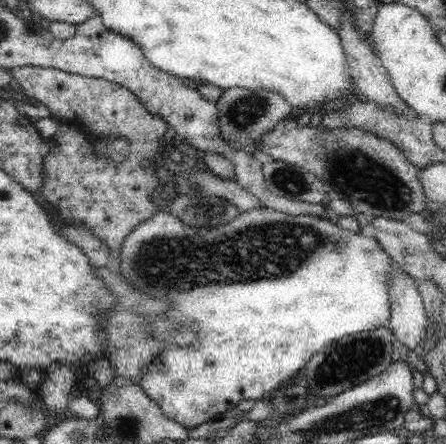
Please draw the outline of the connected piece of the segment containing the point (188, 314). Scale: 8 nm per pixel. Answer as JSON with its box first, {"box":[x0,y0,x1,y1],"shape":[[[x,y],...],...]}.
{"box":[121,211,395,428],"shape":[[[165,211],[153,214],[148,220],[140,223],[124,239],[121,255],[121,275],[133,286],[139,287],[157,297],[171,297],[173,307],[169,313],[175,315],[175,321],[195,321],[201,331],[201,343],[195,347],[161,348],[160,357],[163,357],[163,365],[156,370],[149,365],[142,369],[140,386],[146,394],[159,406],[161,412],[177,425],[185,428],[196,427],[203,423],[218,419],[220,415],[237,408],[237,403],[243,399],[268,399],[271,391],[279,385],[287,384],[299,369],[326,346],[347,336],[355,336],[358,333],[377,328],[390,327],[390,281],[394,278],[395,263],[393,258],[385,253],[380,245],[379,238],[366,237],[361,232],[353,232],[337,226],[333,219],[326,219],[310,215],[294,215],[291,213],[271,211],[241,212],[237,221],[231,221],[217,229],[191,229],[183,227],[173,215]]]}

